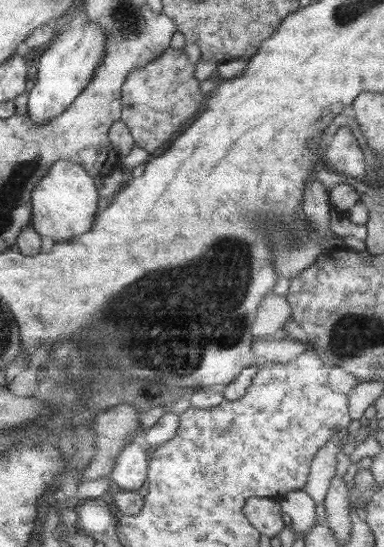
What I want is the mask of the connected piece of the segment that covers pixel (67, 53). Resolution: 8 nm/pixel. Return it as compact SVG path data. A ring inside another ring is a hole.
M87 21L84 24L72 22L65 24L62 33L55 35L40 56L40 67L34 78L34 87L28 94L27 112L32 121L44 123L64 112L84 87L90 84L104 56L106 56L106 31L98 23Z

